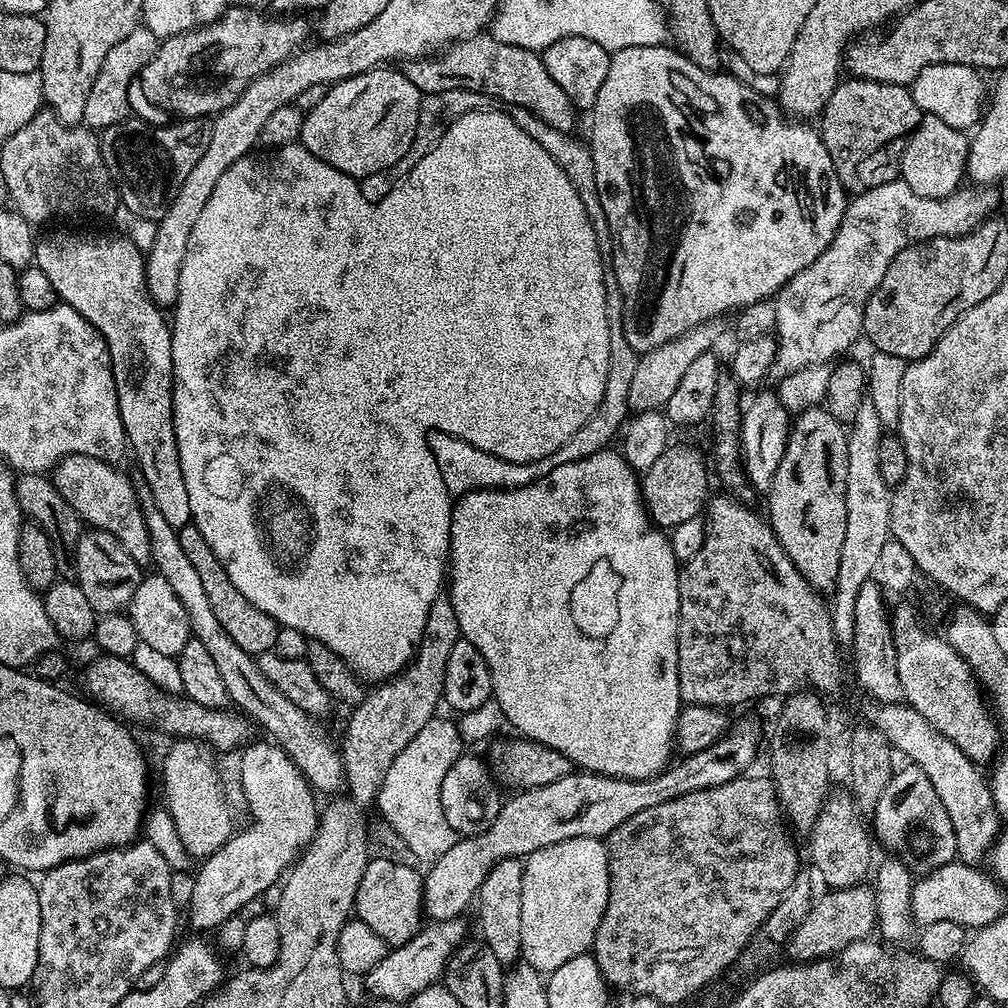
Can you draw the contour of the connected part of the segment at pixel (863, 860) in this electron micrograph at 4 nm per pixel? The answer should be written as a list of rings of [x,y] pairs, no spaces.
[[[833,787],[824,799],[824,805],[810,833],[812,860],[829,889],[854,887],[865,883],[874,868],[872,860],[873,837],[864,829],[862,813],[847,787]]]

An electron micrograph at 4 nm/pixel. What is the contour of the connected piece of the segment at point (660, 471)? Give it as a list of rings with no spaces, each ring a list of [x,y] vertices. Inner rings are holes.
[[[673,443],[669,448],[666,449],[660,457],[654,461],[654,466],[650,466],[642,474],[642,492],[646,497],[647,507],[650,509],[651,519],[654,521],[655,527],[661,530],[671,530],[678,526],[678,522],[686,522],[689,518],[694,518],[695,516],[700,516],[701,513],[705,511],[706,505],[710,499],[710,491],[708,492],[708,472],[710,476],[710,468],[704,465],[704,456],[696,448],[687,448],[684,444]]]

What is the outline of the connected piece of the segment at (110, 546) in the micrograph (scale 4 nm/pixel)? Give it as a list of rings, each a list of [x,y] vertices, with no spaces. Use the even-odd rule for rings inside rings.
[[[97,528],[81,531],[76,547],[75,583],[79,584],[82,594],[94,606],[97,614],[109,612],[123,613],[134,598],[134,590],[138,590],[142,579],[142,568],[130,558],[126,546],[114,538],[114,534],[103,532]]]

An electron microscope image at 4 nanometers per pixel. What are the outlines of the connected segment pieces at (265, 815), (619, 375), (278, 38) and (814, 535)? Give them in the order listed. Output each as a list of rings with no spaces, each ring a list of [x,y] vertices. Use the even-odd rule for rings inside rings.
[[[264,740],[258,741],[257,744],[249,743],[239,753],[239,755],[241,754],[240,788],[244,791],[245,802],[248,803],[248,825],[241,832],[239,829],[214,854],[210,854],[201,863],[204,865],[198,870],[195,869],[194,872],[196,877],[194,894],[186,905],[186,912],[188,912],[189,922],[204,932],[218,929],[224,920],[240,913],[242,906],[250,899],[263,897],[264,891],[268,887],[276,886],[281,877],[300,859],[304,849],[311,844],[316,836],[318,825],[317,793],[308,783],[307,778],[302,775],[296,763],[285,754],[283,748],[275,742]]]
[[[613,291],[608,298],[609,319],[613,321],[610,328],[610,370],[606,378],[606,394],[604,400],[598,406],[596,415],[590,417],[554,454],[550,454],[541,460],[535,460],[529,464],[519,464],[505,460],[503,455],[489,450],[479,443],[471,444],[468,440],[463,440],[463,435],[451,432],[431,431],[428,433],[428,449],[434,454],[434,462],[438,462],[438,471],[442,473],[442,482],[446,482],[446,490],[456,498],[466,495],[474,490],[483,488],[521,488],[527,484],[533,484],[541,476],[550,474],[558,466],[566,462],[581,460],[583,456],[589,456],[595,452],[607,449],[612,439],[621,435],[626,421],[630,416],[628,406],[628,395],[630,394],[630,382],[634,379],[634,368],[638,359],[638,354],[626,342],[624,333],[624,303],[621,294]]]
[[[229,7],[218,19],[192,32],[183,32],[163,41],[157,47],[154,58],[139,74],[138,88],[156,108],[177,112],[180,118],[212,118],[217,112],[228,108],[254,82],[256,77],[276,68],[301,47],[300,40],[308,36],[308,24],[304,18],[279,18],[268,14],[264,17],[256,8]]]
[[[817,406],[804,409],[791,421],[786,454],[782,454],[782,462],[778,465],[774,482],[766,494],[766,519],[772,525],[772,532],[778,538],[782,550],[786,550],[786,554],[802,574],[802,578],[806,578],[808,585],[821,594],[835,589],[842,544],[845,541],[847,440],[845,425],[837,422],[827,408]]]

